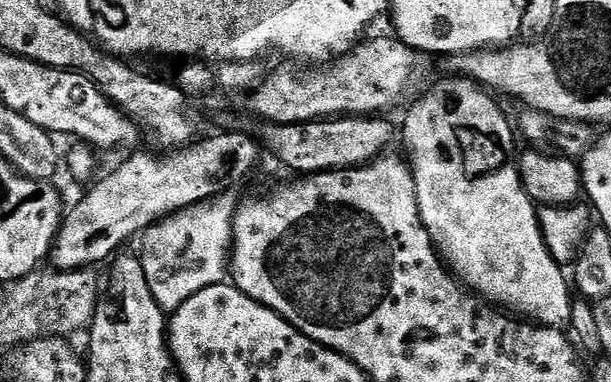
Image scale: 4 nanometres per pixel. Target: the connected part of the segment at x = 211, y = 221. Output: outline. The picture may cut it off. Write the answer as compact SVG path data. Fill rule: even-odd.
M210 208L193 209L180 217L162 219L147 233L151 245L151 259L147 268L157 277L155 301L167 313L172 313L195 293L216 283L226 282L231 271L231 248L234 220L221 211Z

